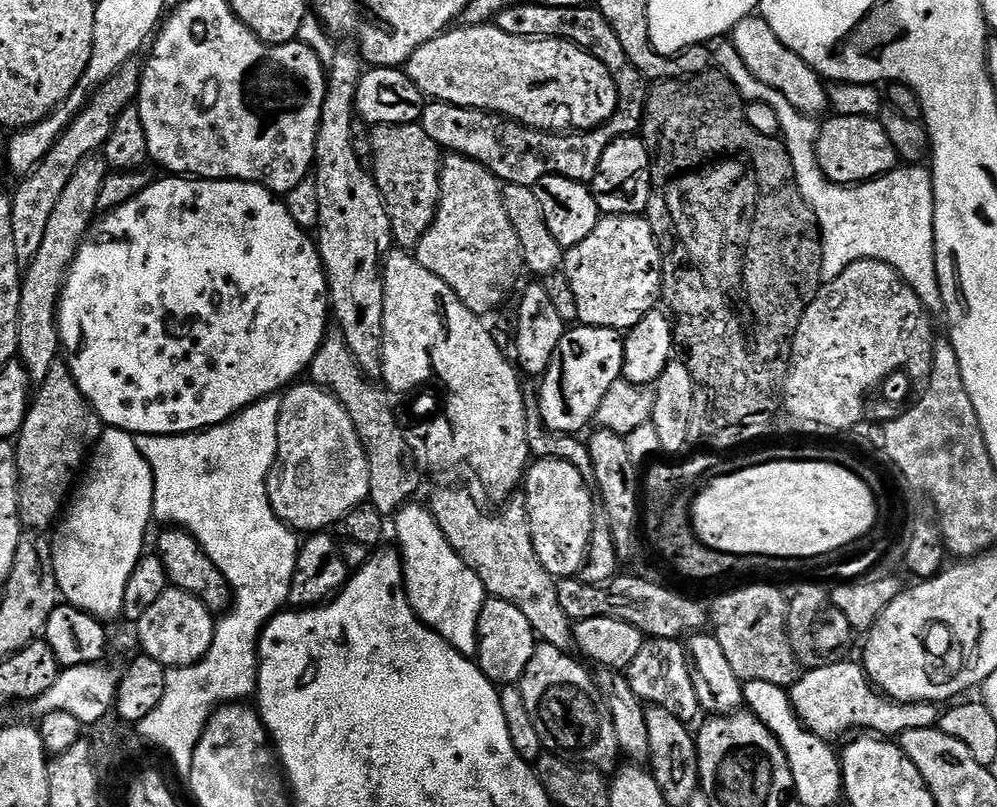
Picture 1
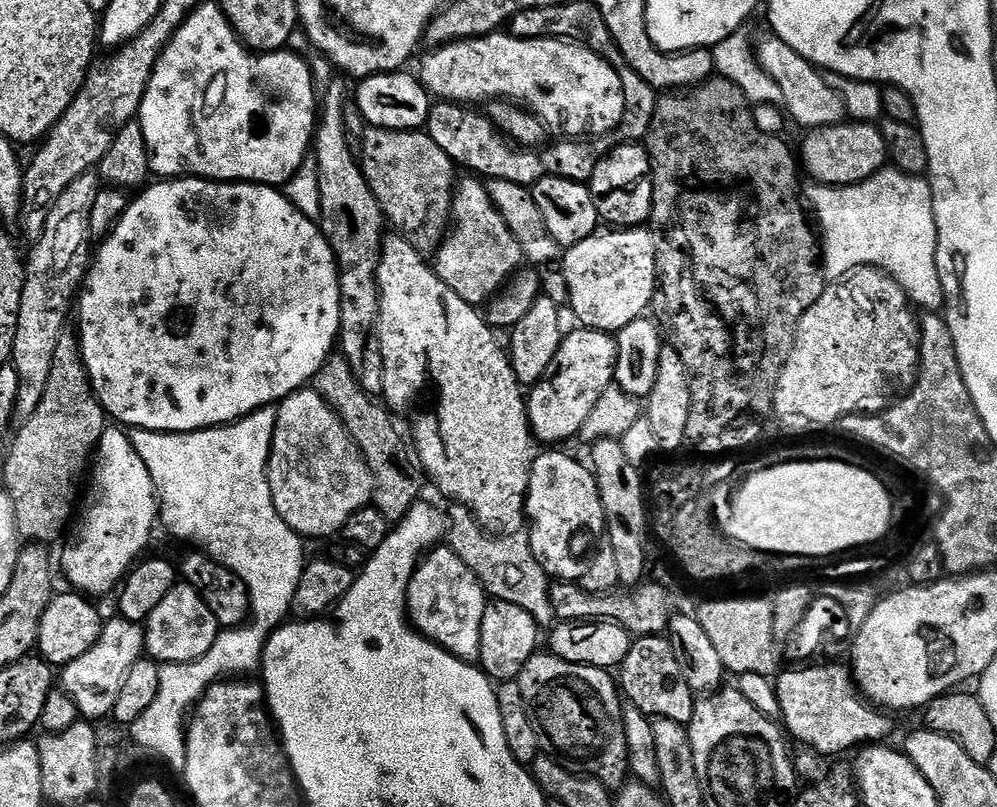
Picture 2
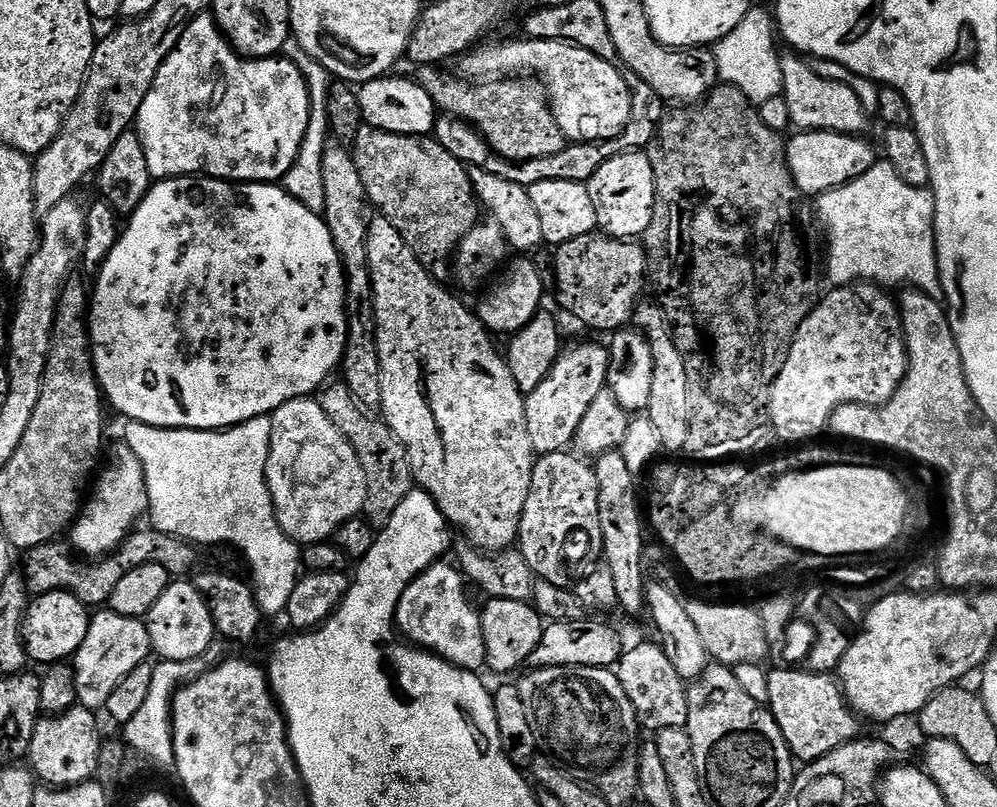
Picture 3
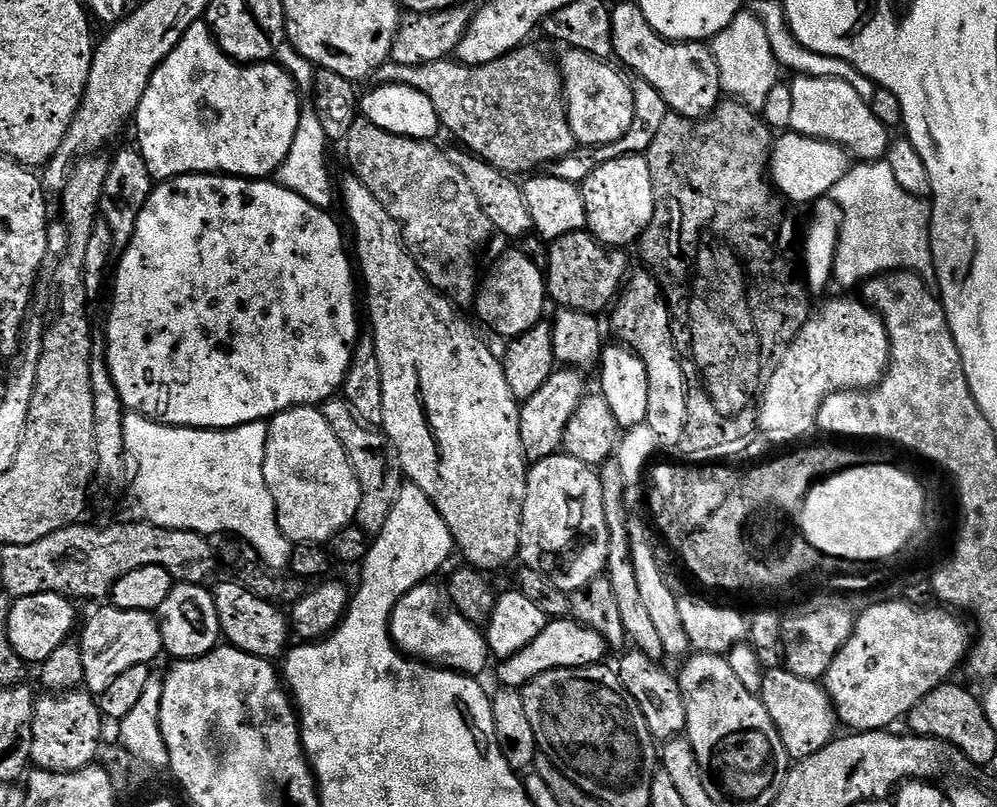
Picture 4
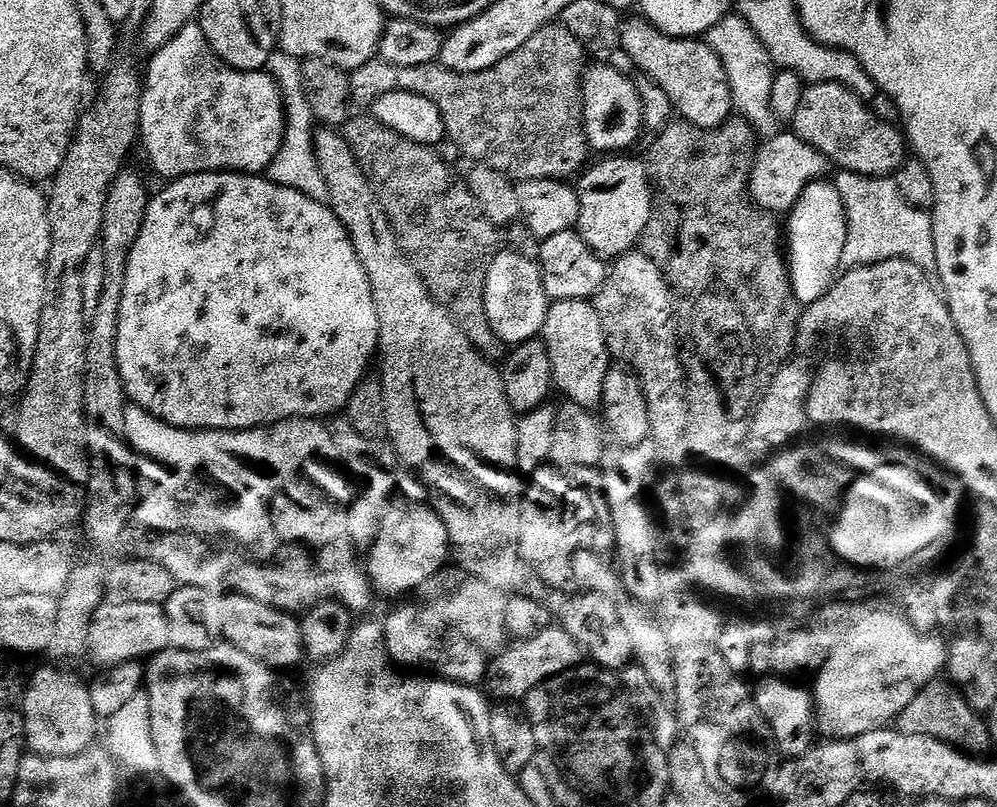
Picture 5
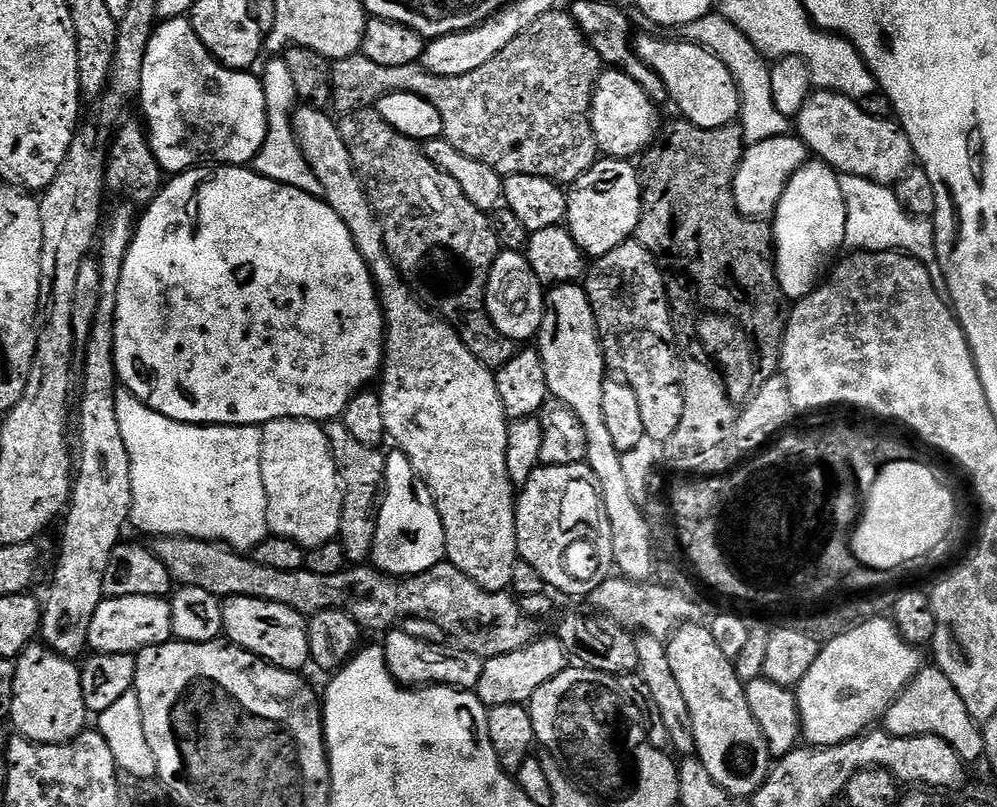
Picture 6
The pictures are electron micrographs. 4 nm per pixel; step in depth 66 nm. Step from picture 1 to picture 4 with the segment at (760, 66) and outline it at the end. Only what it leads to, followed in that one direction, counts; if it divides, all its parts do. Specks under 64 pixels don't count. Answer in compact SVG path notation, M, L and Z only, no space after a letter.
M797 75L791 81L790 94L794 101L790 129L800 136L829 140L844 148L849 156L860 162L875 162L888 155L890 130L874 118L871 103L854 91L854 86L841 80L827 80L813 76Z

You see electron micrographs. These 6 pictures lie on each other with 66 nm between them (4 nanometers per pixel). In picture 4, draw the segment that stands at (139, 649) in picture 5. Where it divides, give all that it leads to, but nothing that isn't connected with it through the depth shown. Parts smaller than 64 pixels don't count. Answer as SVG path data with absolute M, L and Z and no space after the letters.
M111 606L97 608L100 609L85 622L84 633L78 637L84 667L83 687L93 694L104 692L130 666L151 665L152 659L164 652L160 625L153 613Z

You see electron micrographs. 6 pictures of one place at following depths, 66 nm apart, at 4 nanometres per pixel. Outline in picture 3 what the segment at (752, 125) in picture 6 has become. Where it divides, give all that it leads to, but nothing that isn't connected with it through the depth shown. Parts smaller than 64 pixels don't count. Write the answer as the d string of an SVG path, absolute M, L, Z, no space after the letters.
M749 7L746 18L726 34L726 38L716 41L711 49L716 59L716 75L723 83L734 86L746 94L746 98L759 106L768 99L781 95L784 91L780 61L781 53L772 52L772 39L777 39L778 28L771 11Z

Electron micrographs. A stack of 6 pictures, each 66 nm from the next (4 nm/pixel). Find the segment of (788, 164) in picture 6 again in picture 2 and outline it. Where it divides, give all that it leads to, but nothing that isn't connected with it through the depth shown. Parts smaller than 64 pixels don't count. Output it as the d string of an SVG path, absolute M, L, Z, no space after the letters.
M845 122L811 129L807 133L804 145L798 148L805 173L813 176L816 184L829 186L847 186L861 184L871 176L883 173L884 164L889 163L888 147L876 124Z

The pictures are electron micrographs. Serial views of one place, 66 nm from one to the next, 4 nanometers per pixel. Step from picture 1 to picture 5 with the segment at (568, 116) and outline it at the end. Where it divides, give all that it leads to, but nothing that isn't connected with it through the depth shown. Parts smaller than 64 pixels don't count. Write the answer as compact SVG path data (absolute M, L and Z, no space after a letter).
M596 64L589 67L582 77L584 89L584 132L588 135L589 149L596 148L600 154L620 154L642 136L642 109L638 90L632 84L629 77L623 76L618 70L607 68L604 64Z

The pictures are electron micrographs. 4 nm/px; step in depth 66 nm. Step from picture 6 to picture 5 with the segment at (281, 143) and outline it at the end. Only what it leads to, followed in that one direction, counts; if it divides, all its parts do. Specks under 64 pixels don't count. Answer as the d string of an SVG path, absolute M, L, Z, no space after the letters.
M280 48L272 52L266 66L268 74L275 78L276 84L280 88L285 112L283 144L267 168L266 176L273 184L281 185L283 188L296 189L300 193L306 194L311 200L328 203L329 191L326 187L326 180L318 169L317 156L314 154L313 148L313 132L316 128L316 121L306 96L304 96L301 68L301 61L297 57Z

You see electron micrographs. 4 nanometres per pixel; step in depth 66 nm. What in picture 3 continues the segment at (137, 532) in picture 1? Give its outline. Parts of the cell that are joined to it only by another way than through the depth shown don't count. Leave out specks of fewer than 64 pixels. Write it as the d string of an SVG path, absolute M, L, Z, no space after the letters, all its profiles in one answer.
M117 444L112 452L112 465L104 473L99 473L100 481L98 476L80 515L70 529L71 547L84 558L104 558L115 553L129 532L137 527L136 519L148 511L148 491L140 459L128 449L127 444Z

